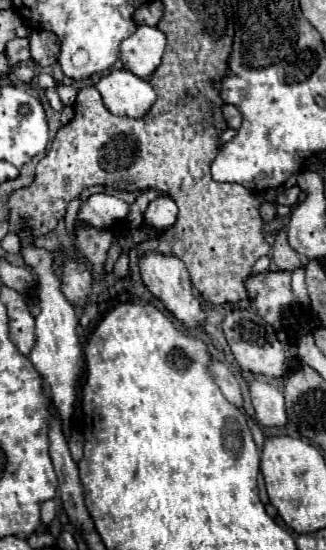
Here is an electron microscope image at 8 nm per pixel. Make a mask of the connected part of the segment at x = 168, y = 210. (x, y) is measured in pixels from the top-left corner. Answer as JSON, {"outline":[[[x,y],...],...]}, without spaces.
{"outline":[[[162,195],[162,197],[156,197],[148,205],[148,209],[144,213],[144,223],[150,229],[154,229],[154,231],[164,233],[164,231],[168,231],[176,223],[176,215],[178,215],[176,203],[170,197]]]}

